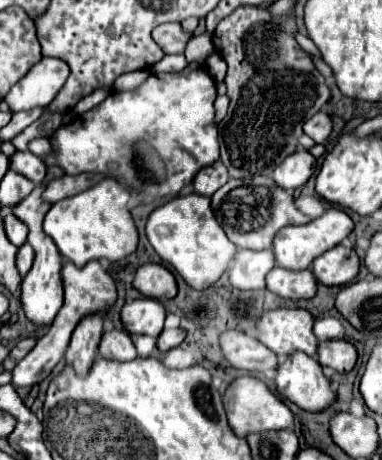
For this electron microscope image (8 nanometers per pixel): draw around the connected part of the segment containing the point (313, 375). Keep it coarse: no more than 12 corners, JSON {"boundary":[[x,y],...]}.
{"boundary":[[304,352],[276,366],[278,394],[310,412],[336,394],[322,366]]}

